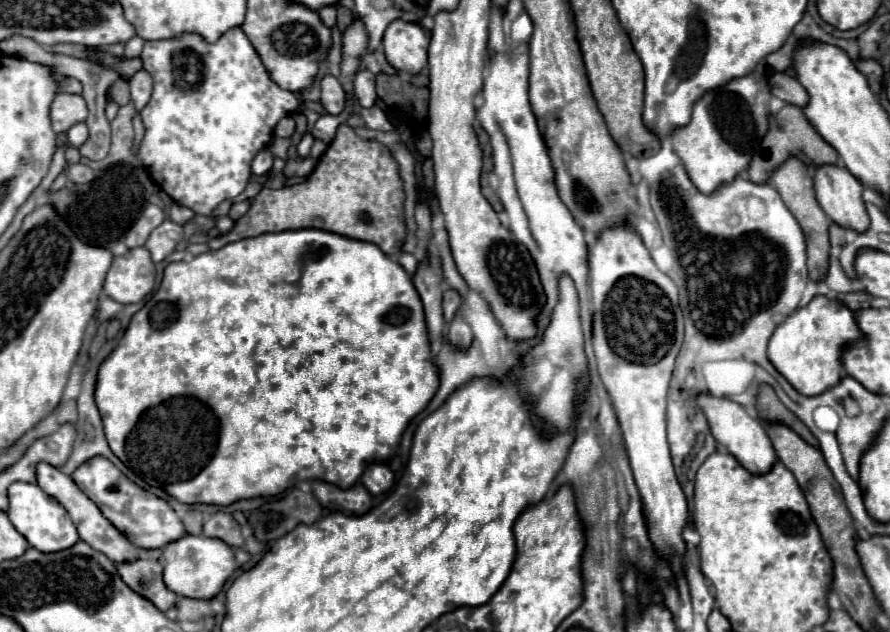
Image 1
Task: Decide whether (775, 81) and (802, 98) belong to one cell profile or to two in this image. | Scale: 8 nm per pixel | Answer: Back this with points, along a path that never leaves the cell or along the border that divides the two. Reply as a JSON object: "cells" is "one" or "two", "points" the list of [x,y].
{"cells":"one","points":[[789,86]]}

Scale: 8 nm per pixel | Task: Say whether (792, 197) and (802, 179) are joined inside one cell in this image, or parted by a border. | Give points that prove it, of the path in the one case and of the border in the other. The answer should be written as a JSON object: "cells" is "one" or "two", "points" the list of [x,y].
{"cells":"one","points":[[795,187]]}

